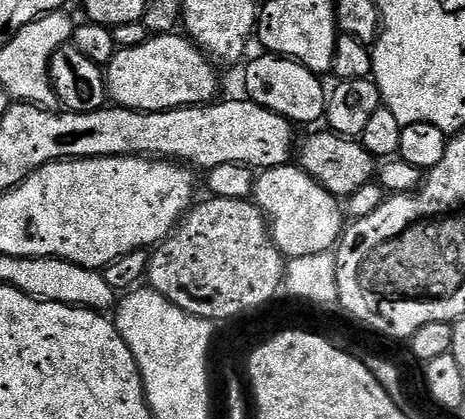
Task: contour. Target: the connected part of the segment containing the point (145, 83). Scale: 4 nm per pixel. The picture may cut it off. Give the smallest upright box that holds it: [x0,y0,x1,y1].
[104,32,219,113]

